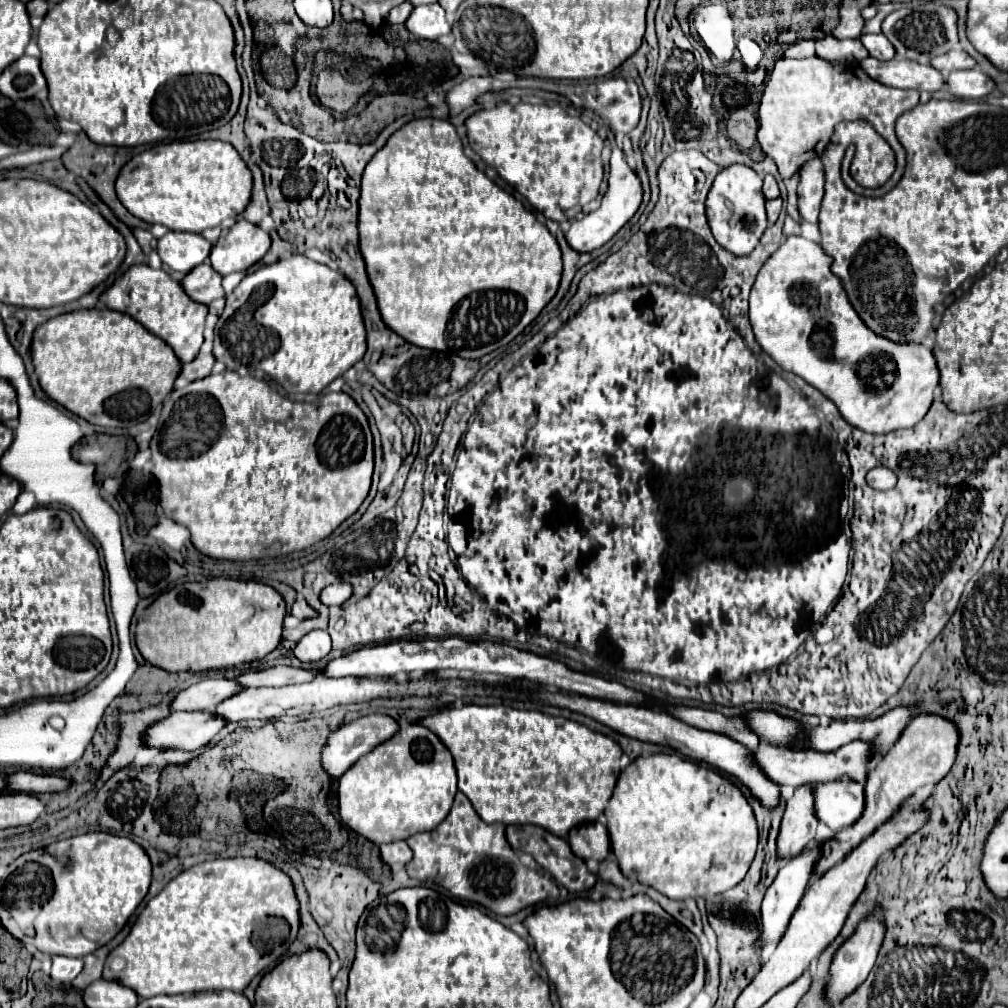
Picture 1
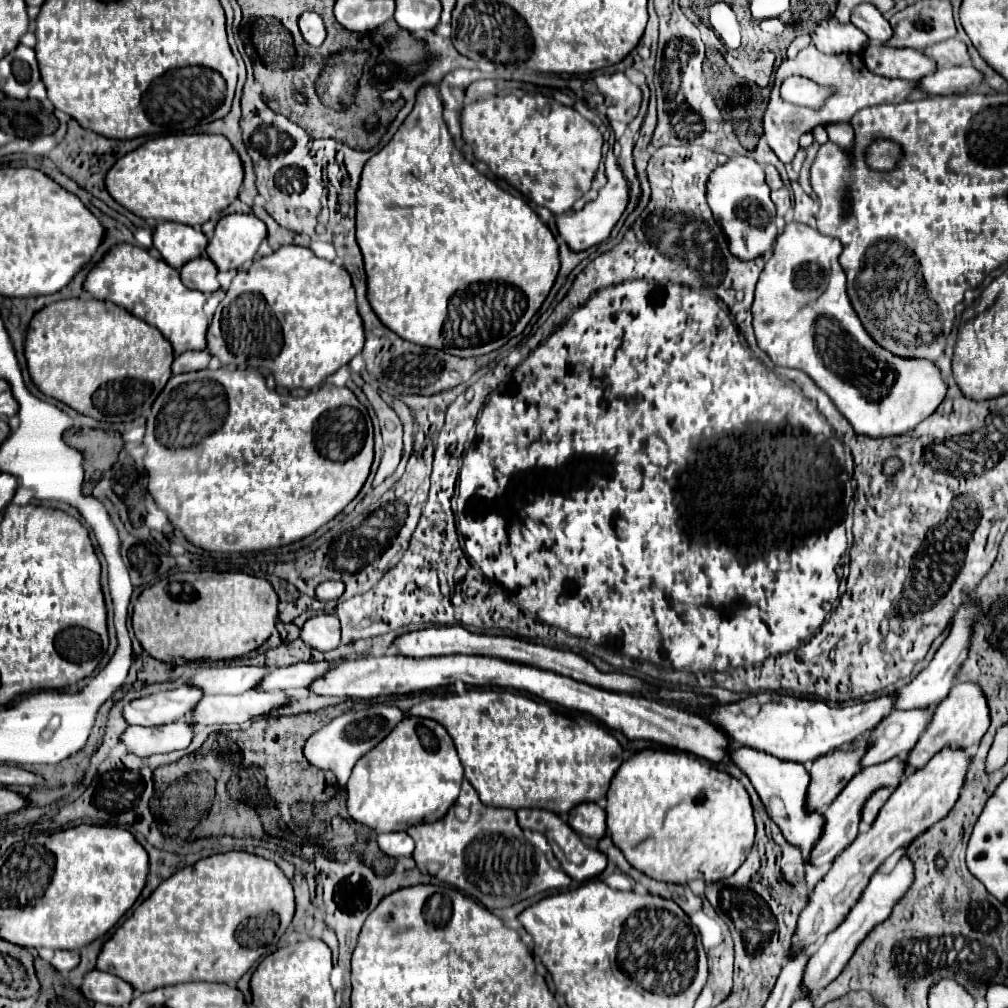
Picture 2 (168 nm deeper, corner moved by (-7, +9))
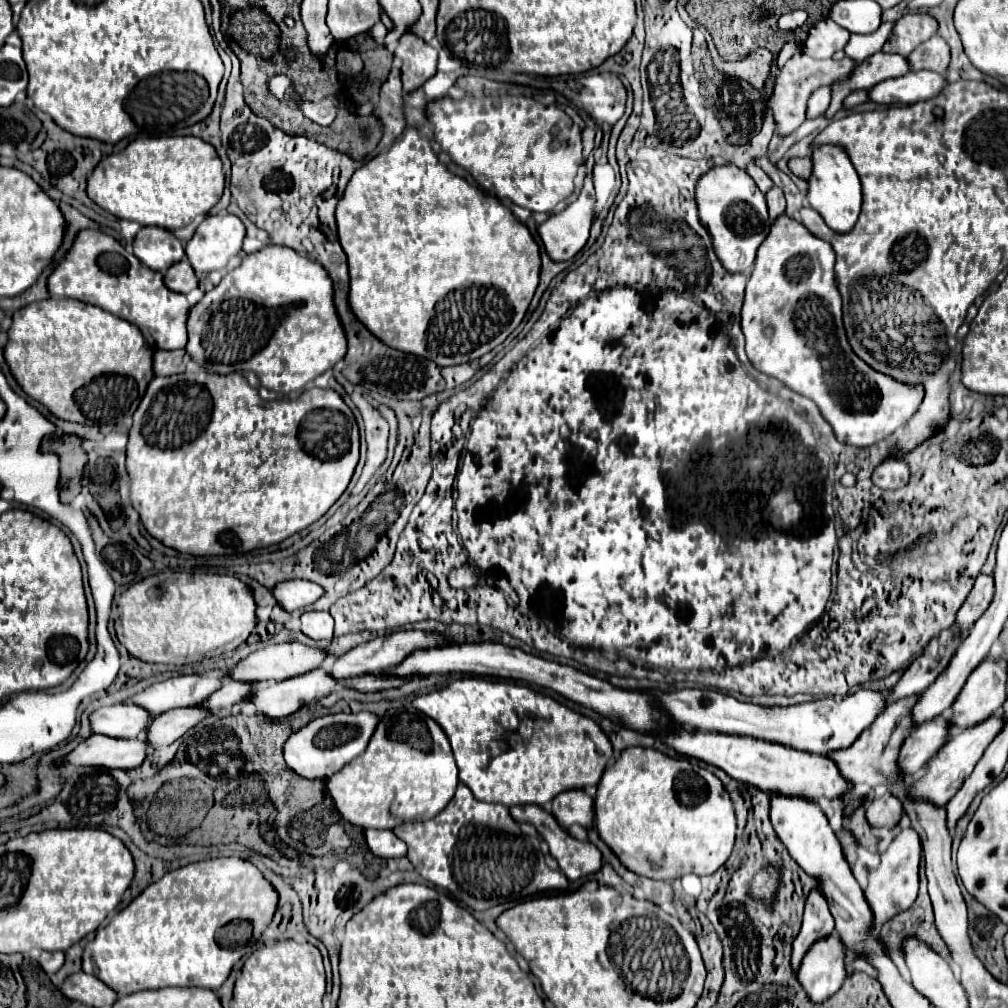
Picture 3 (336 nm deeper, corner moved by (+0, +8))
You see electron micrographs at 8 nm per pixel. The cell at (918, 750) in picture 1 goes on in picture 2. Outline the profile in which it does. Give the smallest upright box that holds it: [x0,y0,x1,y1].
[904,682,988,770]

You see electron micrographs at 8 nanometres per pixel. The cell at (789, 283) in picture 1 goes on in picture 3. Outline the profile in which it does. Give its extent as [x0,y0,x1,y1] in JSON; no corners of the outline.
[741,215,923,447]

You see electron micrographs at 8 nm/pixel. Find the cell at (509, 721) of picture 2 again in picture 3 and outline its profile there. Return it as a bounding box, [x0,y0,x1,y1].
[413,677,613,807]

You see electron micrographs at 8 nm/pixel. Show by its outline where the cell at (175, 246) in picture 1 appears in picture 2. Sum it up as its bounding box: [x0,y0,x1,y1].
[154,222,208,268]

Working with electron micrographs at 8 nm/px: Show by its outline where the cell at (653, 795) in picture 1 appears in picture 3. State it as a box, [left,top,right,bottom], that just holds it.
[595,747,737,881]

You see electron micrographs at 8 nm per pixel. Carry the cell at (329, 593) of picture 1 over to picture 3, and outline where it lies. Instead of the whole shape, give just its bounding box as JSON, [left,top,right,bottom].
[271,579,323,611]

